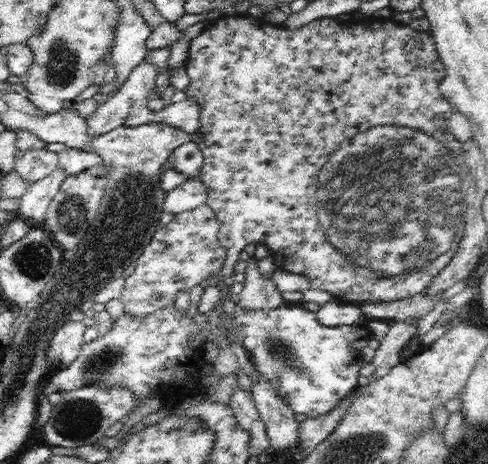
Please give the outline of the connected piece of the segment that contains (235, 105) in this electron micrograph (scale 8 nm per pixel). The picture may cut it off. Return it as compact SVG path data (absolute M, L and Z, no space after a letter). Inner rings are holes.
M242 15L242 16L240 16L240 17L232 17L232 16L230 16L230 17L221 17L221 18L218 18L218 19L216 19L216 20L214 20L214 21L213 21L213 22L211 22L211 23L210 23L210 26L209 26L209 28L206 28L206 30L204 30L204 32L202 32L202 34L200 34L200 36L198 36L198 38L195 38L195 39L194 39L194 40L193 40L193 41L192 41L192 42L191 42L191 49L190 49L190 50L189 50L189 53L188 53L188 60L187 60L187 63L186 63L186 64L185 64L185 66L184 66L184 67L185 67L185 68L186 68L186 69L187 69L187 73L188 73L188 74L189 74L189 75L190 75L190 76L191 76L191 81L190 81L190 84L189 84L189 85L188 85L188 88L187 88L187 91L186 91L186 92L187 92L187 96L188 96L188 98L190 98L190 99L196 99L196 100L198 100L198 102L200 102L200 103L202 103L202 110L201 110L201 119L202 119L202 130L201 130L201 132L200 132L200 133L201 133L201 134L202 134L202 142L201 142L201 143L200 143L200 144L198 144L198 145L199 145L199 147L200 147L200 148L201 148L201 149L202 149L202 152L203 152L203 155L204 155L204 158L205 158L205 159L204 159L204 162L203 162L203 165L202 165L202 168L201 168L201 169L200 169L200 172L199 172L199 174L198 174L198 178L199 178L199 179L200 179L200 180L201 180L201 181L202 181L202 182L204 182L204 184L207 184L207 185L208 185L208 188L209 188L209 197L208 197L208 200L207 200L207 203L208 203L208 204L209 204L209 205L210 205L210 206L211 206L211 207L212 207L212 210L214 210L214 212L216 212L216 214L217 214L217 217L218 217L218 218L219 218L219 229L218 229L218 234L217 234L217 237L218 237L218 240L219 240L219 243L220 243L220 244L221 244L221 245L222 245L222 246L224 246L224 248L226 248L226 249L228 249L228 256L227 256L227 259L226 259L226 262L225 262L225 263L224 263L224 266L222 266L222 272L221 272L221 275L222 275L222 280L223 280L223 281L224 281L224 283L225 283L225 284L226 284L226 285L227 285L227 290L228 290L228 291L227 291L227 293L226 293L226 294L225 294L225 295L223 295L223 296L222 296L222 297L221 297L221 299L220 299L220 301L222 301L222 300L225 300L225 299L226 299L226 298L228 298L228 299L230 299L230 294L229 294L229 293L228 293L228 292L229 292L229 290L230 290L230 289L231 289L231 287L232 287L232 285L233 285L233 284L234 284L234 283L235 283L235 280L234 280L234 273L233 273L233 272L234 272L234 264L236 264L236 262L238 262L238 260L239 260L239 259L240 259L240 258L243 258L243 257L244 257L244 256L245 256L245 255L244 255L244 250L245 250L245 248L246 248L246 246L248 246L248 244L252 244L252 242L256 242L256 243L263 243L263 244L264 244L264 245L267 245L267 247L268 247L268 248L269 248L269 250L270 250L270 252L271 252L271 255L273 255L273 256L274 256L274 257L275 257L275 263L276 263L276 264L277 264L277 268L282 268L282 269L284 269L284 270L285 270L285 271L288 271L288 272L292 272L292 273L294 273L294 274L301 274L301 275L304 275L304 276L305 276L305 277L306 277L306 278L309 278L309 281L310 281L310 282L311 282L311 288L313 288L313 289L321 289L321 290L327 290L327 291L328 291L328 292L330 292L330 293L332 293L332 294L333 294L333 296L334 296L334 297L336 297L336 300L338 300L338 301L341 301L341 302L345 302L345 303L346 303L346 304L352 304L352 305L354 305L354 304L356 304L356 305L359 305L359 306L366 306L366 305L375 305L375 304L378 304L378 303L383 303L383 302L384 302L384 301L388 301L388 302L392 302L392 301L397 301L397 300L402 300L402 299L405 299L405 298L408 298L408 297L411 297L411 296L414 296L414 295L415 295L415 294L418 294L418 293L421 293L421 292L424 292L424 291L426 291L426 290L428 290L428 288L429 288L429 286L430 286L430 285L431 285L431 284L432 284L432 281L433 281L433 280L434 280L434 279L435 279L435 278L436 278L436 277L438 277L438 276L440 276L440 274L441 274L441 272L442 272L442 271L443 271L443 270L444 270L444 269L445 269L445 268L446 268L446 267L447 267L447 266L448 266L448 265L449 265L449 264L450 264L450 261L451 261L451 260L452 260L452 257L454 257L454 256L455 256L455 254L456 254L456 253L457 253L457 252L458 252L458 249L459 249L459 244L460 244L460 243L461 243L461 242L462 242L462 239L463 239L463 238L464 238L464 233L465 233L465 217L464 217L464 214L465 214L465 208L466 208L466 202L465 202L465 191L466 191L466 190L467 190L467 188L468 188L468 182L469 182L469 180L468 180L468 166L466 166L466 165L465 165L465 158L464 158L464 151L462 151L462 144L464 144L464 142L460 142L460 140L456 140L456 138L454 138L454 132L452 132L452 130L450 130L450 126L448 126L448 118L450 118L450 116L452 116L452 113L453 113L453 112L454 112L454 111L456 111L456 110L453 110L453 109L452 109L452 105L451 105L451 104L450 104L450 101L449 101L449 100L448 100L448 98L446 98L446 97L445 97L445 96L444 96L444 95L443 95L443 94L442 94L442 91L441 91L441 84L442 84L442 81L443 81L443 80L444 80L444 77L445 77L445 76L446 76L446 75L447 75L447 72L446 72L446 69L445 69L445 64L444 64L444 61L443 61L443 60L442 60L442 59L441 59L441 56L440 56L440 55L439 55L439 54L438 54L438 51L437 51L437 46L436 46L436 42L435 42L435 38L434 38L434 37L432 37L432 38L430 38L430 34L428 34L428 31L424 31L424 32L420 32L420 31L418 31L418 30L415 30L415 25L414 25L414 24L413 24L413 23L411 23L411 24L404 24L404 23L401 23L401 22L396 22L396 21L395 21L395 20L392 20L392 18L391 18L391 17L390 17L390 18L386 18L386 19L382 19L382 20L378 20L378 19L375 19L375 18L364 18L364 19L356 19L356 20L354 20L354 21L351 21L351 22L340 22L340 21L338 21L338 20L336 20L336 18L334 18L334 17L324 17L324 18L319 18L319 19L316 19L316 20L314 20L314 22L311 22L311 23L310 23L310 24L307 24L307 25L306 25L306 26L303 26L303 27L302 27L302 28L297 28L297 29L296 29L296 30L290 30L290 29L286 29L286 28L284 28L284 26L278 26L278 25L273 25L273 24L270 24L270 23L269 23L269 22L267 22L267 21L266 21L266 20L264 20L264 19L259 19L259 18L253 18L253 17L251 17L251 16L248 16L248 15ZM438 114L444 114L444 126L440 126L440 130L438 130L438 126L436 126L436 124L432 124L432 122L434 122L434 118L436 118L436 116L438 116Z

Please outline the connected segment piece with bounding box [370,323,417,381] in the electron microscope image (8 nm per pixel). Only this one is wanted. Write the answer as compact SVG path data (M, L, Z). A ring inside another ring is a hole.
M394 323L388 328L388 333L381 340L371 363L375 366L375 373L370 380L374 381L388 374L394 367L398 367L406 356L409 341L417 333L410 323Z

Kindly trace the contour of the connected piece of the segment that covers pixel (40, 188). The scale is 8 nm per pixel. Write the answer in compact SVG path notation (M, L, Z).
M60 165L46 178L30 184L26 192L20 197L20 205L17 208L18 214L35 224L43 223L48 205L59 193L62 183L68 177L69 174L66 169Z

